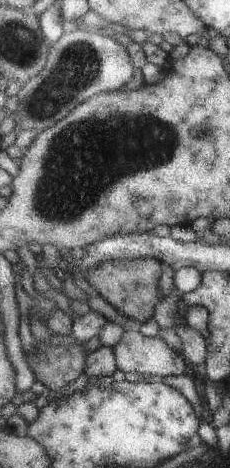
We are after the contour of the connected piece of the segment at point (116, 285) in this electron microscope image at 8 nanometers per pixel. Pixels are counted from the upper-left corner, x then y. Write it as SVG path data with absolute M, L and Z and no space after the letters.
M152 257L128 261L108 261L89 275L90 288L99 293L114 309L124 317L139 322L140 325L152 321L158 303L162 301L163 291L160 279L168 265L162 259Z

